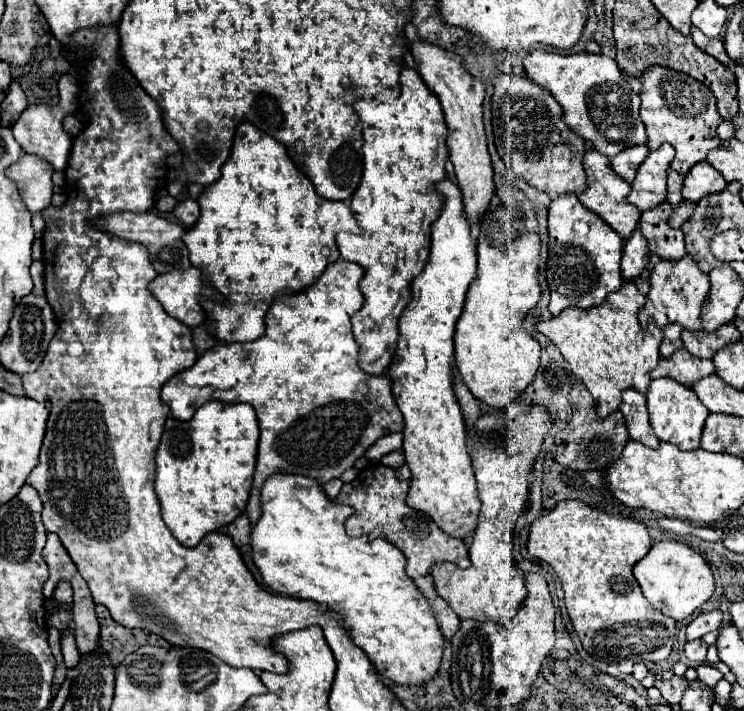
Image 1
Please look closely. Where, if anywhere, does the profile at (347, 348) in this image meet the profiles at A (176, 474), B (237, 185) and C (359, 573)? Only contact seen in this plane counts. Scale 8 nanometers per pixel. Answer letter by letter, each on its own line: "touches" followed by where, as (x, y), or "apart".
A: touches (258, 433)
B: touches (273, 301)
C: touches (287, 472)

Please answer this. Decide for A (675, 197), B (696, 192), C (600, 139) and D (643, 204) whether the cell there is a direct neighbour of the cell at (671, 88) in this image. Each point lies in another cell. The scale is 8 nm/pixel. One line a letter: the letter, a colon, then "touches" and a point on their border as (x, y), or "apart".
A: touches (677, 171)
B: touches (695, 164)
C: touches (642, 120)
D: touches (671, 146)

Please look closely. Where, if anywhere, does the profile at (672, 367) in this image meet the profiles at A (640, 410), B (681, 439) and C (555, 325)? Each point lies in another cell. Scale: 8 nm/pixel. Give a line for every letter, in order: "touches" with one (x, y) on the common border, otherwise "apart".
A: apart
B: touches (673, 380)
C: touches (653, 369)

